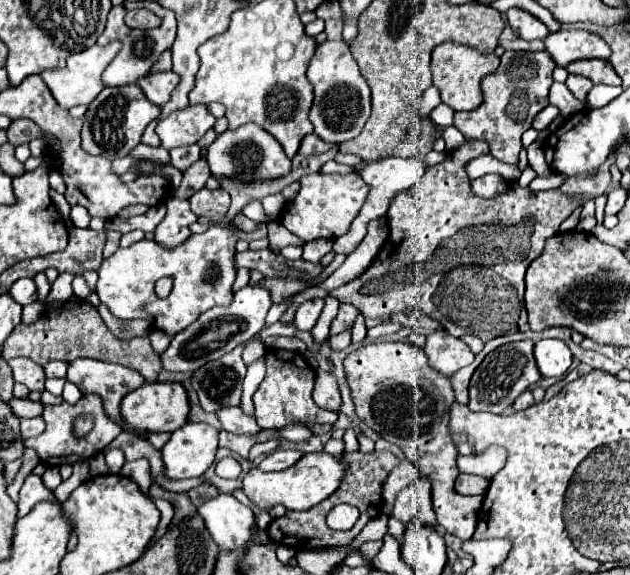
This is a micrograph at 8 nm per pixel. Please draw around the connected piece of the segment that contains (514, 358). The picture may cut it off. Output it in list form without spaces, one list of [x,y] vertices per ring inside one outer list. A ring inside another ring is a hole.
[[[516,341],[488,353],[470,379],[468,407],[472,411],[490,411],[490,413],[504,413],[506,409],[510,409],[516,397],[542,377],[534,361],[532,347],[534,347],[532,341]]]

